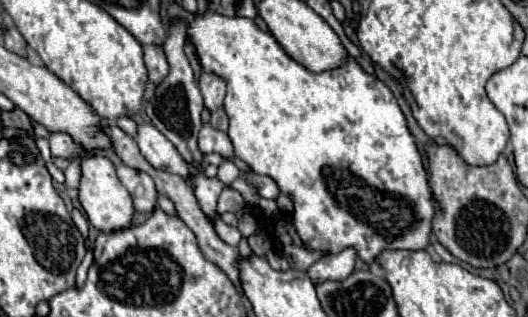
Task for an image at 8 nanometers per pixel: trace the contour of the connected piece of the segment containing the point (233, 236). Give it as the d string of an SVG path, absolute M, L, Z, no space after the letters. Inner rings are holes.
M220 215L214 217L214 229L216 229L218 237L220 237L224 243L228 243L228 245L238 245L238 241L242 239L242 233L240 233L236 227L226 225L226 223L220 219Z

